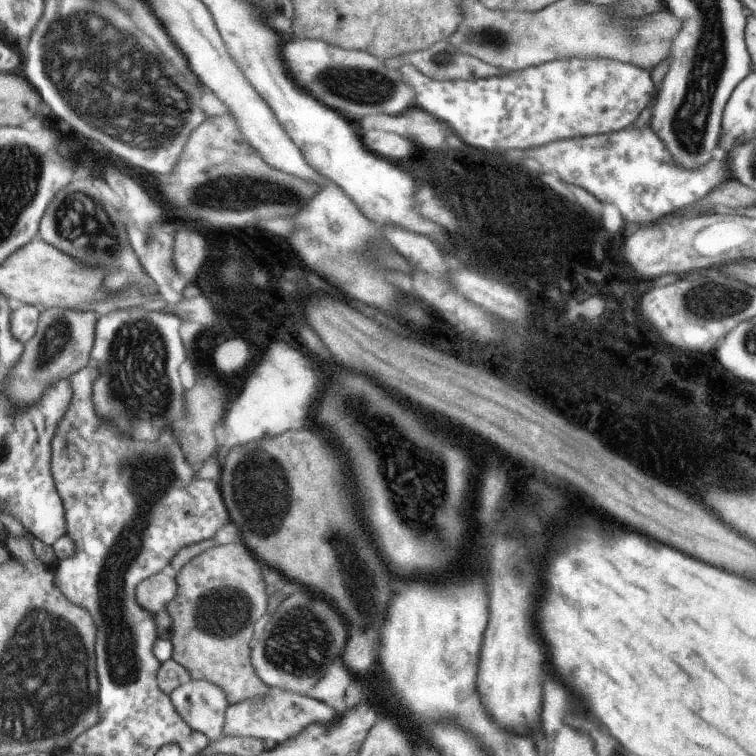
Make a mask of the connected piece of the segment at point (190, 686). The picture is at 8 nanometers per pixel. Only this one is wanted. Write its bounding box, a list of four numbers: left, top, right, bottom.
[168,679,229,741]

